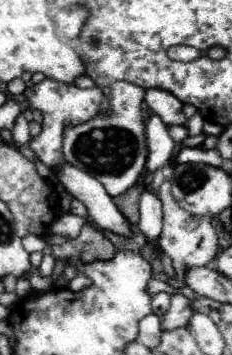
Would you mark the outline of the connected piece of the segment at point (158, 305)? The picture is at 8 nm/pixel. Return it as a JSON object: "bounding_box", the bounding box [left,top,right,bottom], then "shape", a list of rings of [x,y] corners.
{"bounding_box":[153,292,171,318],"shape":[[[159,292],[153,296],[153,314],[157,314],[159,318],[163,318],[169,310],[169,304],[171,304],[171,294],[167,292]]]}

